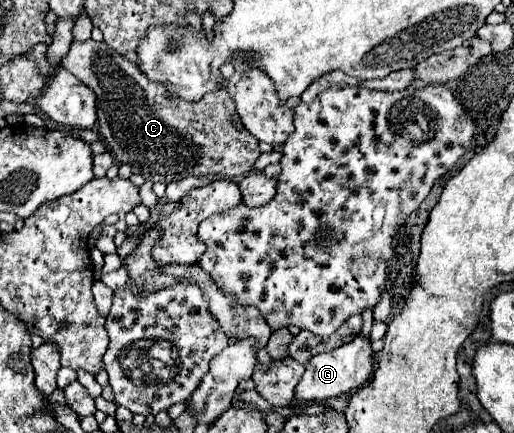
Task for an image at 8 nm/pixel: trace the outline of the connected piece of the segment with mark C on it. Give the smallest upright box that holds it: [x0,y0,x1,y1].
[60,40,260,184]

